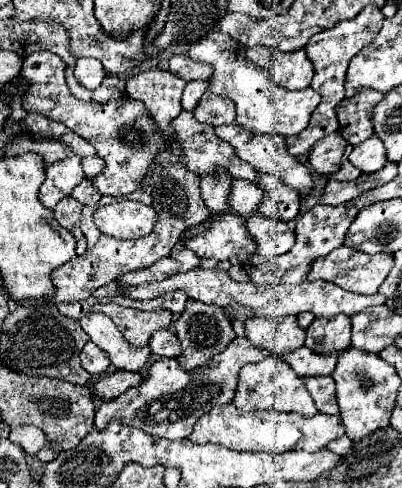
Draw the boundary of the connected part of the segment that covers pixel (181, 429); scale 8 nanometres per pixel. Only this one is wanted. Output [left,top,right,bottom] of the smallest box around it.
[96,338,268,440]

